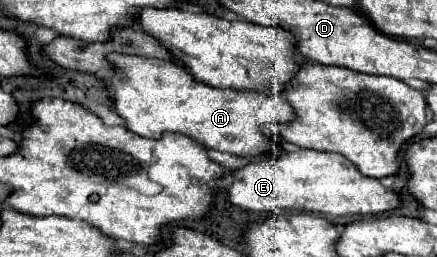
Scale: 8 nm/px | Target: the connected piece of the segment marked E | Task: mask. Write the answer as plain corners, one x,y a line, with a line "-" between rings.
299,150
283,152
273,160
259,160
247,164
233,174
233,186
227,188
231,204
253,212
315,212
329,216
379,216
401,206
401,198
391,188
385,188
379,180
363,176
355,164
347,158
317,152

